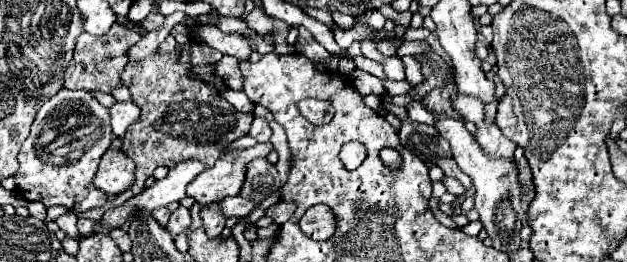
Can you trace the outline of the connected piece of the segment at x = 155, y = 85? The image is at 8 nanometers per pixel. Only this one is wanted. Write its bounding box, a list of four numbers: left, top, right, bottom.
[77,46,252,221]

